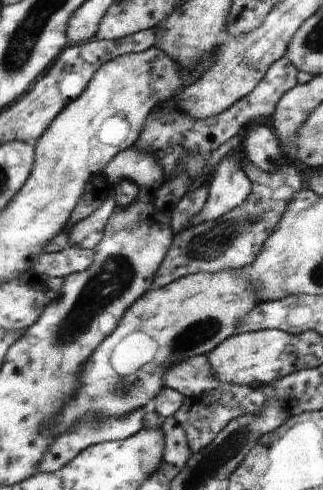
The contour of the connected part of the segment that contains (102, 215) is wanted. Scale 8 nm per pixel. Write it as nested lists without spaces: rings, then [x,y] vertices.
[[[110,192],[108,198],[90,217],[83,218],[82,221],[74,224],[71,234],[68,234],[68,245],[93,250],[102,240],[102,235],[112,214],[117,212],[118,206],[116,204],[115,194]]]

